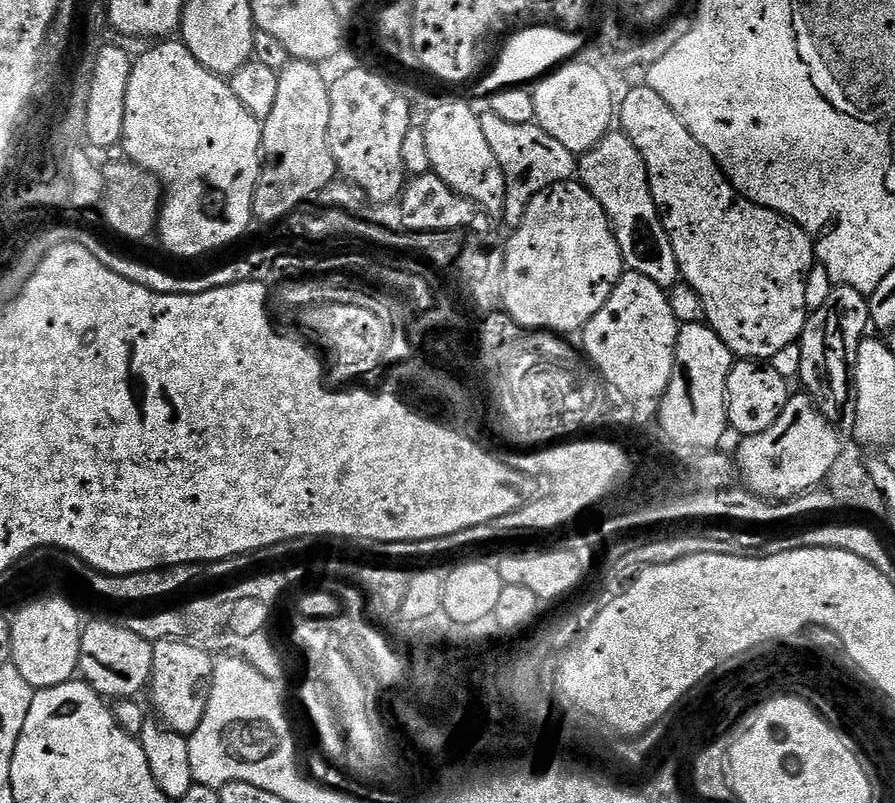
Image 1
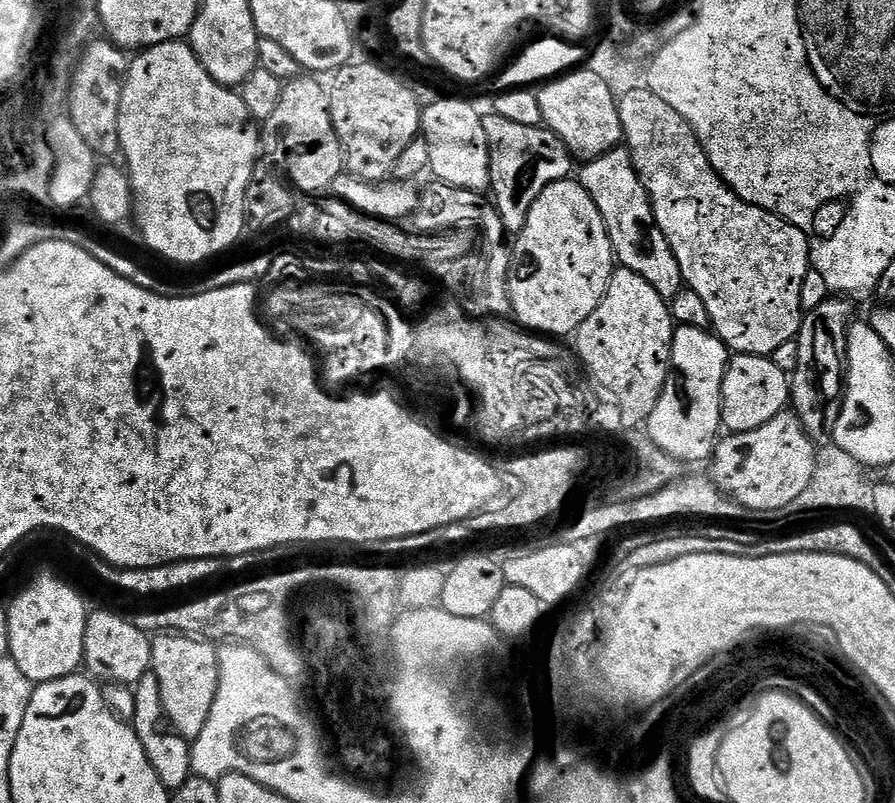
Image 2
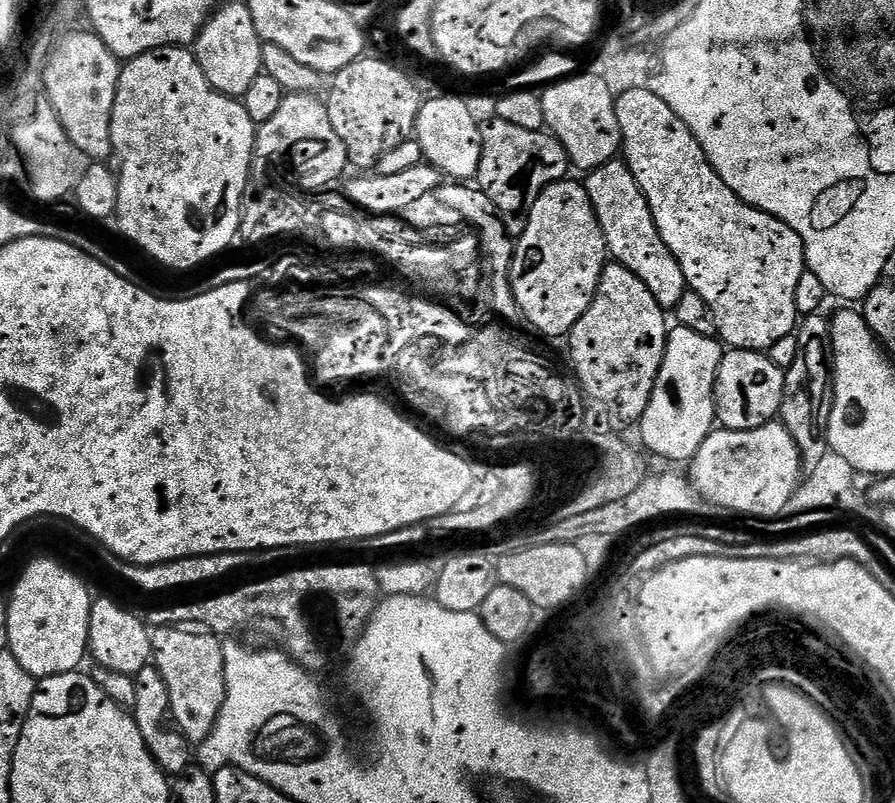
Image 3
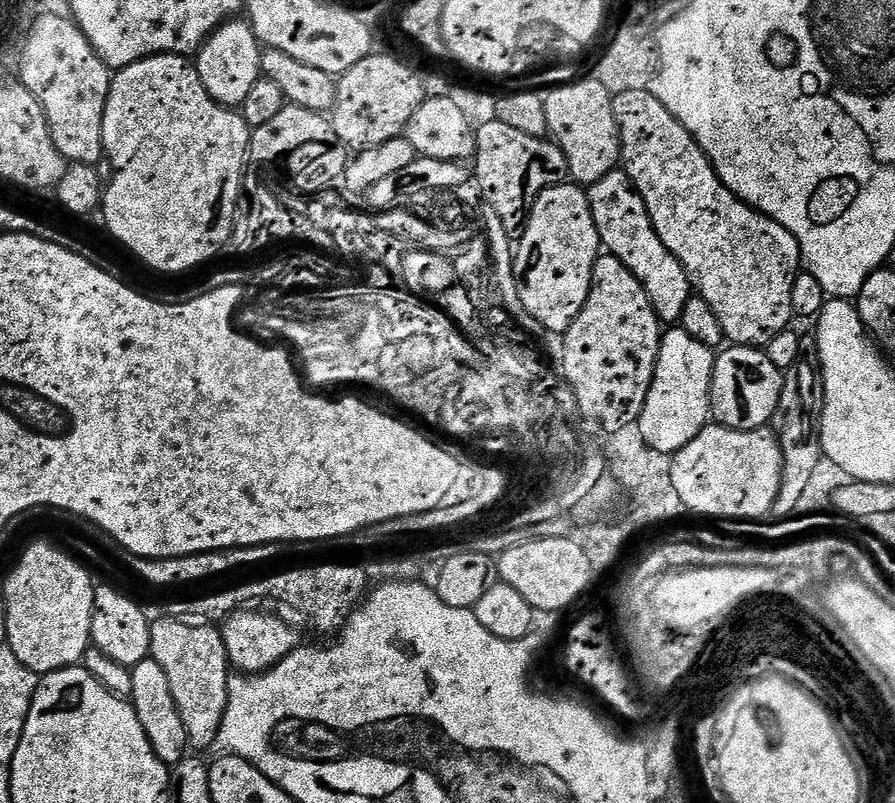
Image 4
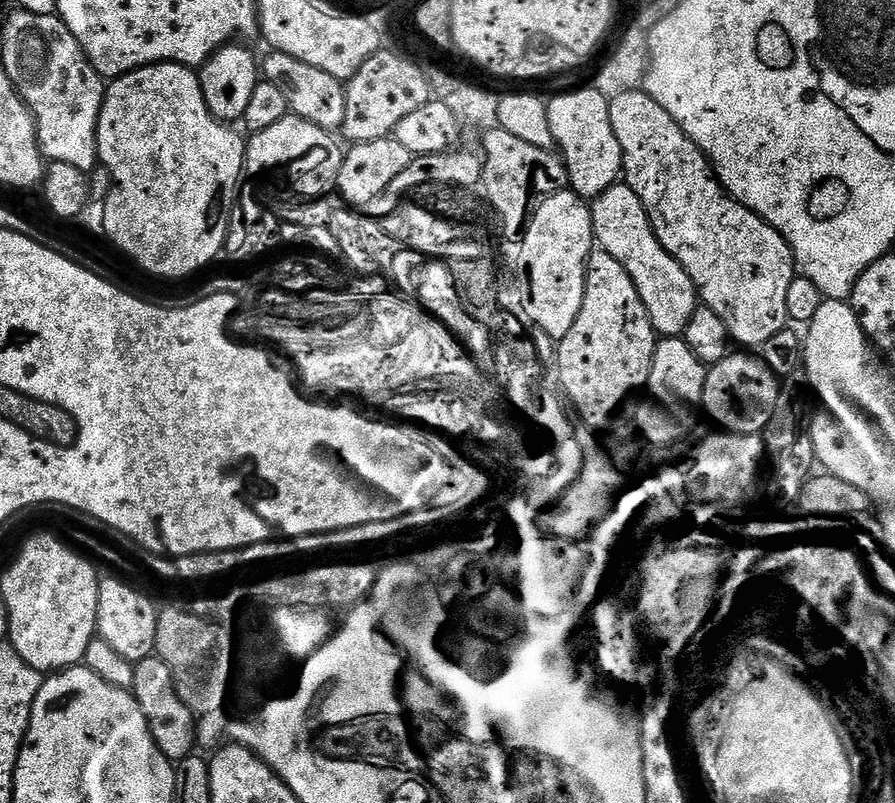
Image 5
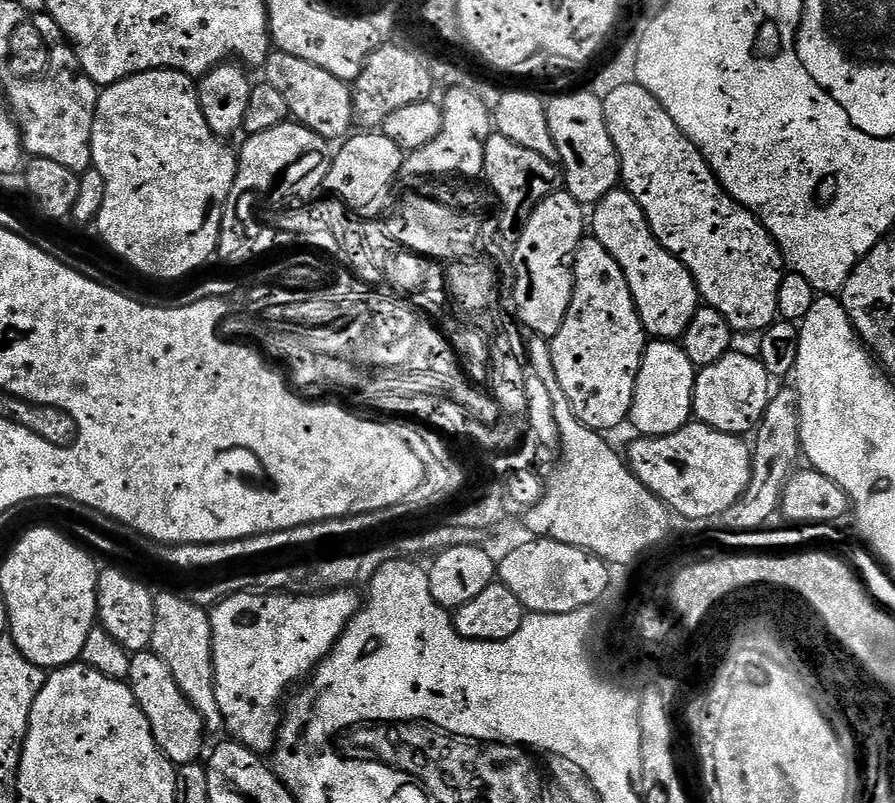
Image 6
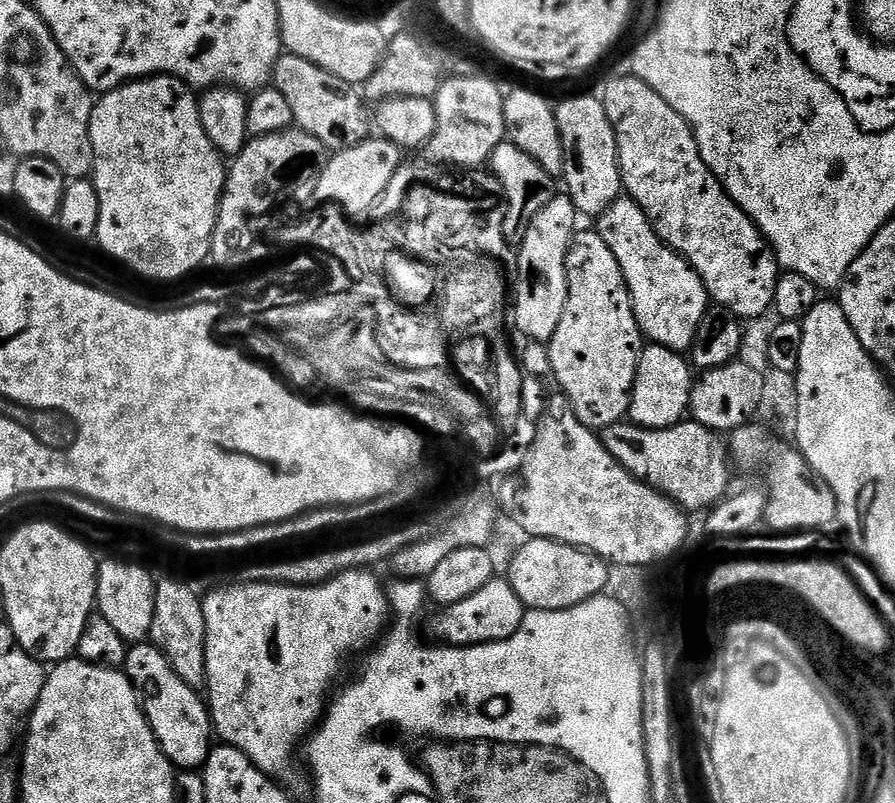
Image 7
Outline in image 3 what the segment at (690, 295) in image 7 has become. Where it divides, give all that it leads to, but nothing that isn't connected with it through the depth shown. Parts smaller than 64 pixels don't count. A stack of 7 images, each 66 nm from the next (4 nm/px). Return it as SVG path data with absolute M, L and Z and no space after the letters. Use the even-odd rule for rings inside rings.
M617 158L600 168L593 168L587 173L583 185L594 206L594 214L602 226L611 259L626 266L630 274L642 278L646 290L654 294L654 302L658 302L658 306L674 310L686 290L682 266L678 266L674 254L670 254L666 242L662 242L662 234L658 234L654 214L650 214L650 206L638 182L634 182L634 174L630 174L627 164L623 159Z

